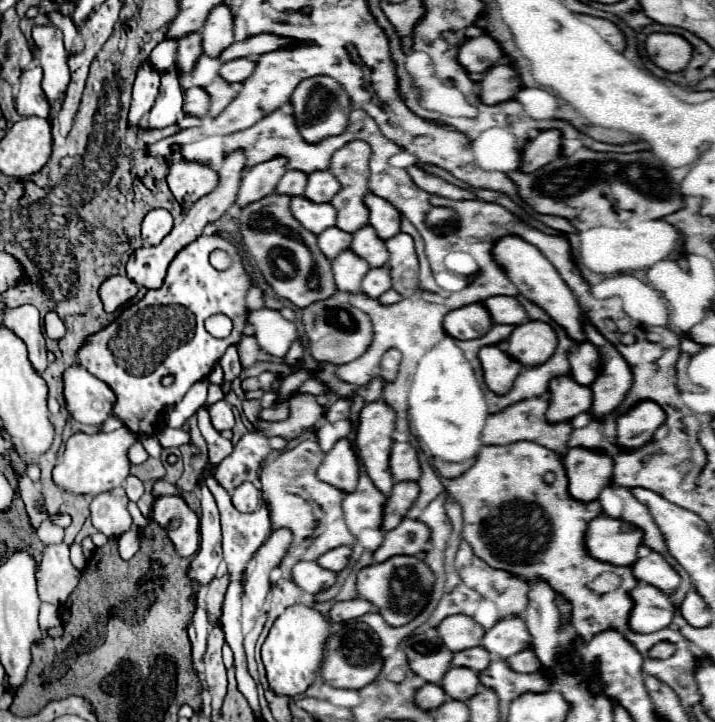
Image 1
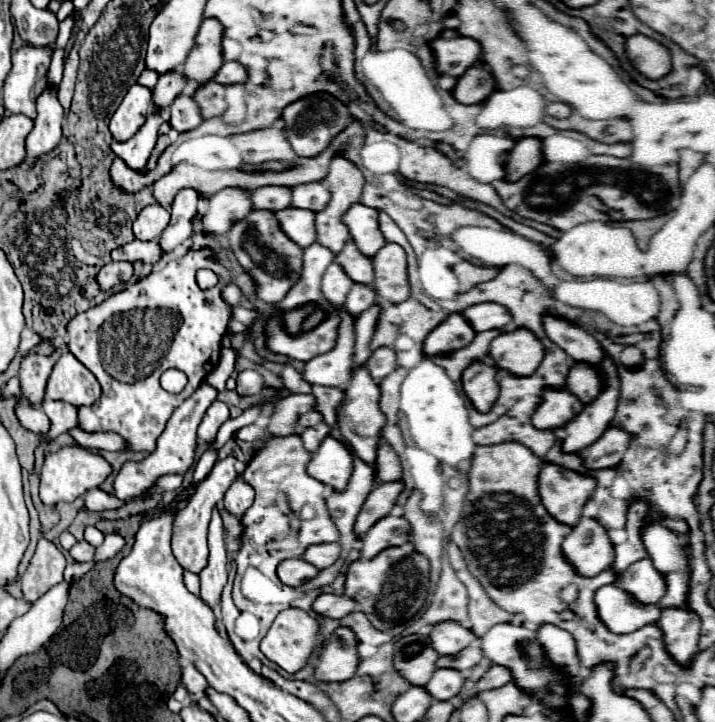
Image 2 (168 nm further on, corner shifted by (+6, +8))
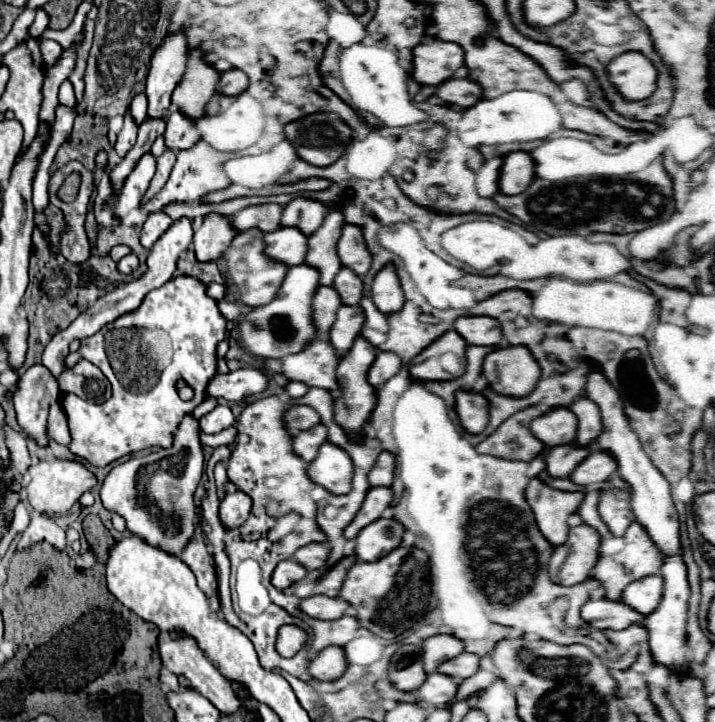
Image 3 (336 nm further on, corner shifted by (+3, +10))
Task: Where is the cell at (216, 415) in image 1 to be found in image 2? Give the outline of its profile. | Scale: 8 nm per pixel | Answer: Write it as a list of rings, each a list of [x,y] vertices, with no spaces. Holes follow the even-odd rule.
[[[216,400],[204,414],[200,426],[198,426],[198,438],[204,442],[212,442],[216,438],[218,428],[228,420],[228,406],[220,400]]]

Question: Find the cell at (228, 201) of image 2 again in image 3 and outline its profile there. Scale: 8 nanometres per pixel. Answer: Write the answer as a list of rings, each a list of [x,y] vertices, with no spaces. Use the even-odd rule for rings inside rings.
[[[207,214],[195,228],[193,250],[199,260],[217,260],[229,248],[231,240],[237,236],[231,218],[223,214]]]

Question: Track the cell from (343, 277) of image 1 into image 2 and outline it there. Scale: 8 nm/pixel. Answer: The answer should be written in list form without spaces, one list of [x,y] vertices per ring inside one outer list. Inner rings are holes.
[[[332,262],[322,278],[322,294],[324,298],[334,306],[334,308],[342,308],[344,300],[346,300],[346,292],[350,292],[352,284],[350,280],[346,280],[346,274],[342,272],[342,268],[338,268],[336,262]]]

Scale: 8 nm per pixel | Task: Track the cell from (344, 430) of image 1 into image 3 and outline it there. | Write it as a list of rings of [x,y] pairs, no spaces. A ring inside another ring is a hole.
[[[317,424],[311,430],[305,430],[301,434],[295,434],[293,438],[293,450],[295,454],[299,454],[305,462],[311,462],[317,456],[319,446],[327,440],[327,426],[325,424]]]

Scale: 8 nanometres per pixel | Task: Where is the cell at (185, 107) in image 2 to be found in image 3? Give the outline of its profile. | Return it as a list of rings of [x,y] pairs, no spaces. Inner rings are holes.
[[[169,110],[167,130],[165,130],[165,144],[171,150],[185,150],[191,148],[201,138],[197,122],[189,122],[185,114],[177,114],[177,110]]]

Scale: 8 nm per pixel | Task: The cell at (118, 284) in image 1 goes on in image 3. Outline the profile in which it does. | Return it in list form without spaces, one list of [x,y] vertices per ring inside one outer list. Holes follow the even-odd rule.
[[[129,254],[129,256],[125,256],[125,258],[121,258],[121,260],[117,262],[117,270],[119,270],[121,274],[131,274],[137,266],[139,266],[139,260],[137,260],[135,254]]]

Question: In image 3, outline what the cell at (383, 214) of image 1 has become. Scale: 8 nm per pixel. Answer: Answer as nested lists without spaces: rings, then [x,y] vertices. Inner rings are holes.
[[[345,224],[337,244],[337,254],[343,266],[349,266],[355,274],[363,276],[371,268],[371,252],[365,244],[363,230],[357,224]]]

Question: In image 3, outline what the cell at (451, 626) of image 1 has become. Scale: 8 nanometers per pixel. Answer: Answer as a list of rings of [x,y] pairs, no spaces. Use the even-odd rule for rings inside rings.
[[[437,634],[437,636],[429,636],[423,642],[423,662],[425,662],[425,670],[427,674],[435,672],[435,668],[451,658],[455,658],[457,654],[461,654],[465,650],[463,640],[455,638],[453,634]]]

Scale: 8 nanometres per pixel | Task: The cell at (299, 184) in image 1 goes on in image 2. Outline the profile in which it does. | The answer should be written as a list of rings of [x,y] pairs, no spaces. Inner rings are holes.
[[[278,186],[258,188],[250,196],[252,208],[254,210],[268,210],[268,212],[276,214],[278,210],[284,210],[290,206],[290,192],[292,192],[290,188],[278,188]]]

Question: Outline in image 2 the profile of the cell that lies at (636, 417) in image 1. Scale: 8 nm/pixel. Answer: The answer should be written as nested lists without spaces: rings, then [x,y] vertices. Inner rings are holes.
[[[608,428],[590,448],[584,448],[580,456],[588,470],[614,468],[628,450],[628,444],[630,436],[626,436],[622,428]]]

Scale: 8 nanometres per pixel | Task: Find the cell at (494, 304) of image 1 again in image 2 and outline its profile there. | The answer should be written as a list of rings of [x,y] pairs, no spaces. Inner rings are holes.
[[[474,304],[466,308],[462,316],[472,326],[474,332],[500,330],[512,324],[510,312],[506,312],[506,308],[502,308],[500,304]]]

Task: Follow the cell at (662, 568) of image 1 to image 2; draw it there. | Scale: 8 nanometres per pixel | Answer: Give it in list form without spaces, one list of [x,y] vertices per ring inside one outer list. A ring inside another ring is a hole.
[[[640,560],[630,566],[630,572],[624,572],[616,586],[628,592],[640,604],[656,604],[666,594],[666,584],[662,584],[662,576],[654,572],[650,560]]]

